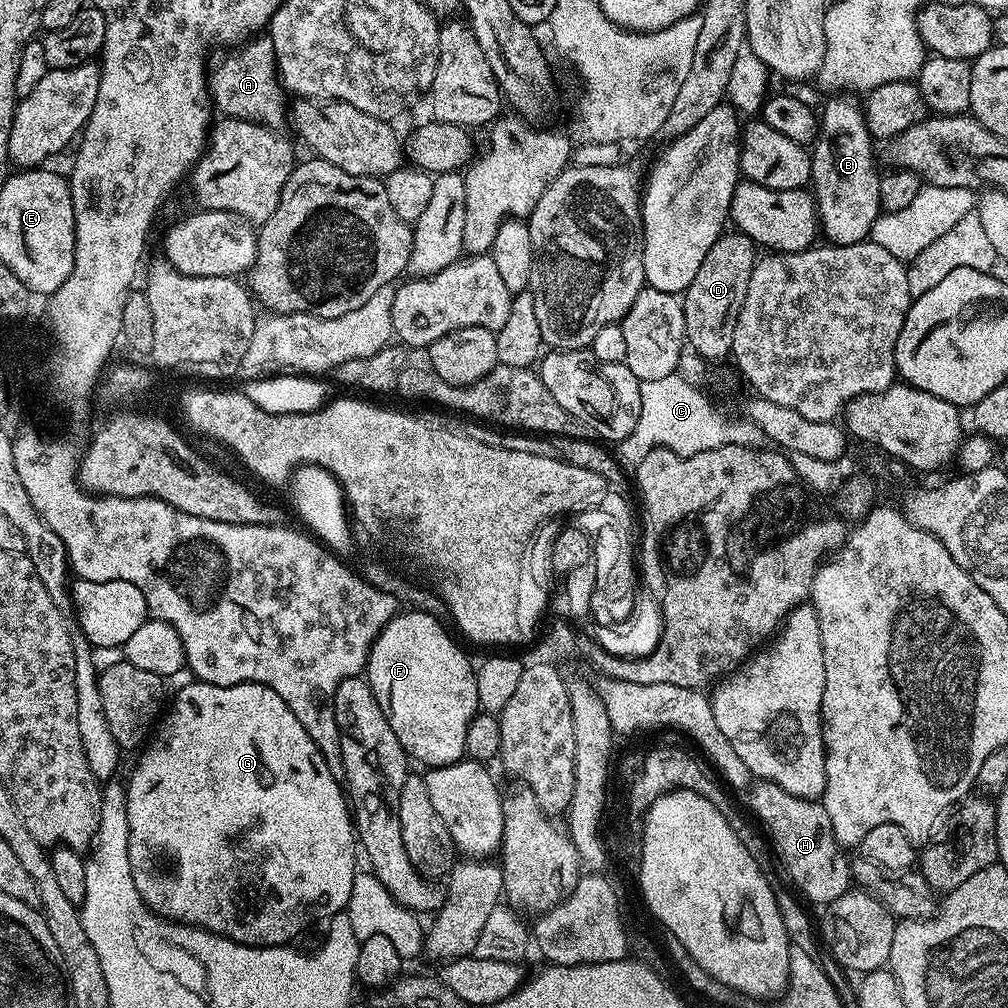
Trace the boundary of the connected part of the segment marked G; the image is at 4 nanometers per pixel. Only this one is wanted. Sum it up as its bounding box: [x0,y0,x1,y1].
[126,682,358,946]

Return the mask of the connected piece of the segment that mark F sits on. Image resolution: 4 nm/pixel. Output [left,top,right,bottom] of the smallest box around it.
[366,610,478,768]

